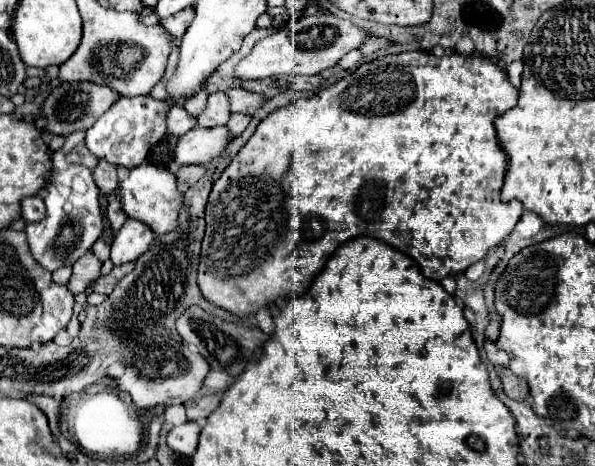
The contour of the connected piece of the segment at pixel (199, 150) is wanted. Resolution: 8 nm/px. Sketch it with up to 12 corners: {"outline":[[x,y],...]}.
{"outline":[[225,125],[195,127],[179,139],[179,165],[219,157],[231,135]]}

